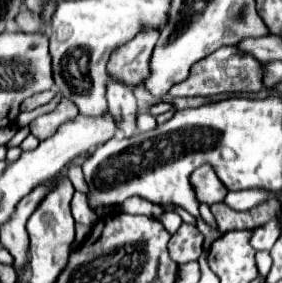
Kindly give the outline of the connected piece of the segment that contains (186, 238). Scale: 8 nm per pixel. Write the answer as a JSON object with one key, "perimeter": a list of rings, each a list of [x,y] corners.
{"perimeter":[[[183,223],[169,239],[169,253],[177,263],[197,261],[201,255],[201,233],[193,225]]]}

